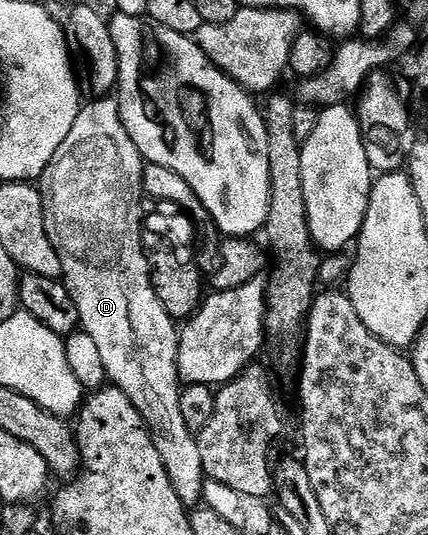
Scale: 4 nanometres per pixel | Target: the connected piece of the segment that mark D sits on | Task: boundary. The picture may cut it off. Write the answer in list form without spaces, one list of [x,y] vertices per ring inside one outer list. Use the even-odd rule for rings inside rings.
[[[80,111],[65,142],[61,142],[57,154],[53,154],[47,163],[46,170],[37,181],[43,199],[45,230],[55,241],[63,267],[62,283],[66,284],[77,306],[82,331],[93,338],[101,353],[107,380],[121,389],[133,406],[137,406],[141,418],[151,431],[153,446],[157,446],[157,454],[161,454],[161,462],[165,462],[165,474],[169,474],[173,490],[177,490],[184,505],[195,506],[200,503],[199,495],[203,492],[205,477],[196,433],[185,426],[185,417],[181,415],[181,381],[177,366],[179,328],[167,308],[161,306],[155,285],[151,283],[147,255],[143,249],[145,225],[143,208],[139,203],[145,200],[145,161],[137,146],[133,146],[122,123],[112,120],[102,120],[95,112]]]

